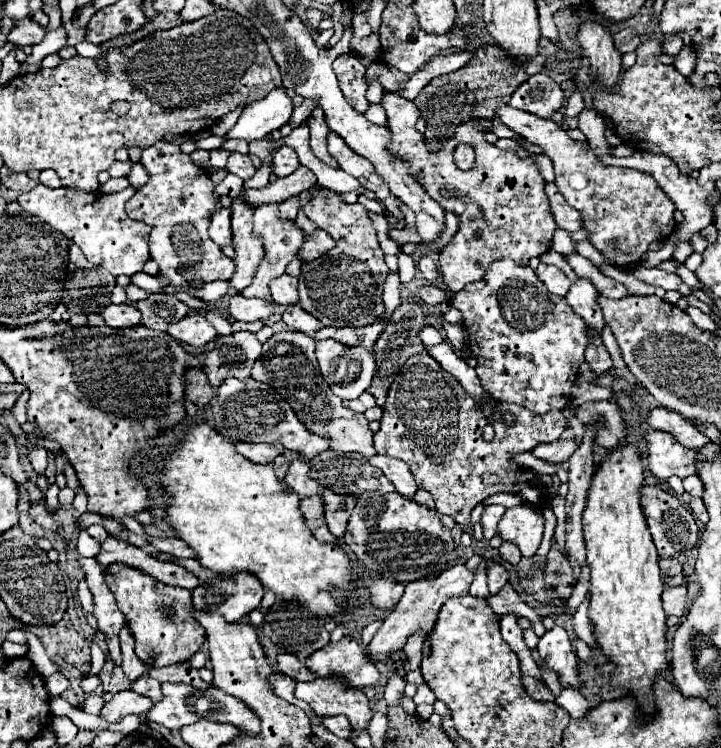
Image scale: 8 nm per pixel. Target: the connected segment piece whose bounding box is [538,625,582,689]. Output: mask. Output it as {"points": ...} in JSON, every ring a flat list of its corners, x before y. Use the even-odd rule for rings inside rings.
{"points":[[554,625,550,631,544,633,538,641,538,653,546,667,554,669,560,675,560,683,566,687,576,687,580,689,580,679,578,679,578,657,572,651,572,641,566,633,564,627]]}

